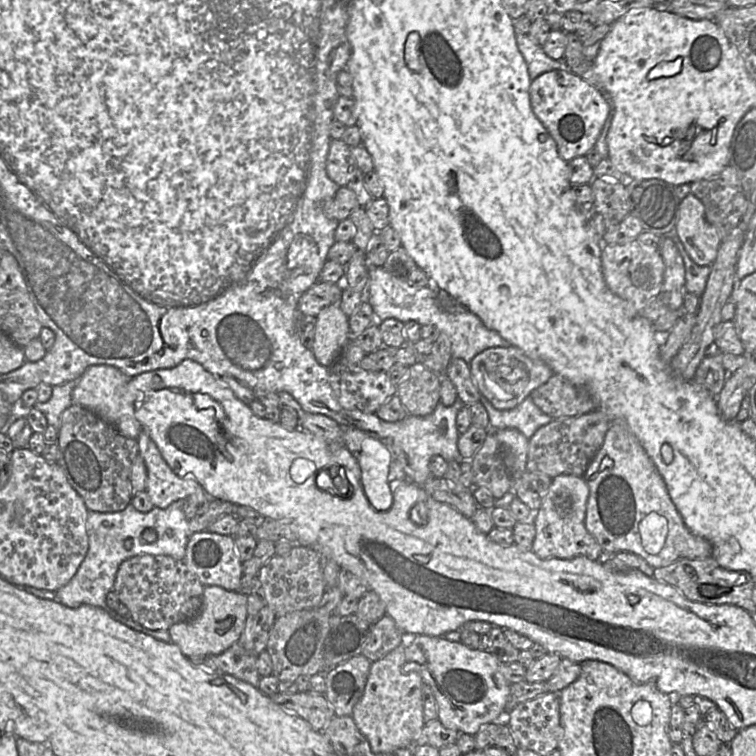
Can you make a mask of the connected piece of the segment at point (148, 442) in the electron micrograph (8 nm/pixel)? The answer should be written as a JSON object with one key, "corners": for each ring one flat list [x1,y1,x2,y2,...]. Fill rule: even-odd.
{"corners":[[142,430,136,440,138,455,143,458,147,469,145,492,155,507,166,509,180,499,196,500,202,505,210,499,195,479,181,478,173,472,147,432]]}

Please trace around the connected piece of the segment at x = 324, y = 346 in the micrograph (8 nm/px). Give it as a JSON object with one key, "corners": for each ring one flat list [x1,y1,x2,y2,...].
{"corners":[[339,303,323,308,316,316,312,352,320,365,328,368,339,358,351,337,348,318]]}

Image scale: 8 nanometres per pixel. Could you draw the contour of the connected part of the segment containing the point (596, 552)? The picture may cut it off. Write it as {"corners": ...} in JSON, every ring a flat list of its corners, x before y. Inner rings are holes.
{"corners":[[559,475,552,479,540,508,532,515,536,533,531,550,539,558,571,559,583,556,596,561,606,556,585,527,588,495,588,485,583,476]]}

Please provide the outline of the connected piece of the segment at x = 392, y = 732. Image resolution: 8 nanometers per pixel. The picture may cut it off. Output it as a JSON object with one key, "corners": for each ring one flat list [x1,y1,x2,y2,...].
{"corners":[[404,643,371,664,363,695,354,706,352,717,374,753,393,754,399,748,412,748,417,743,425,725,422,685,421,674,409,667]]}

